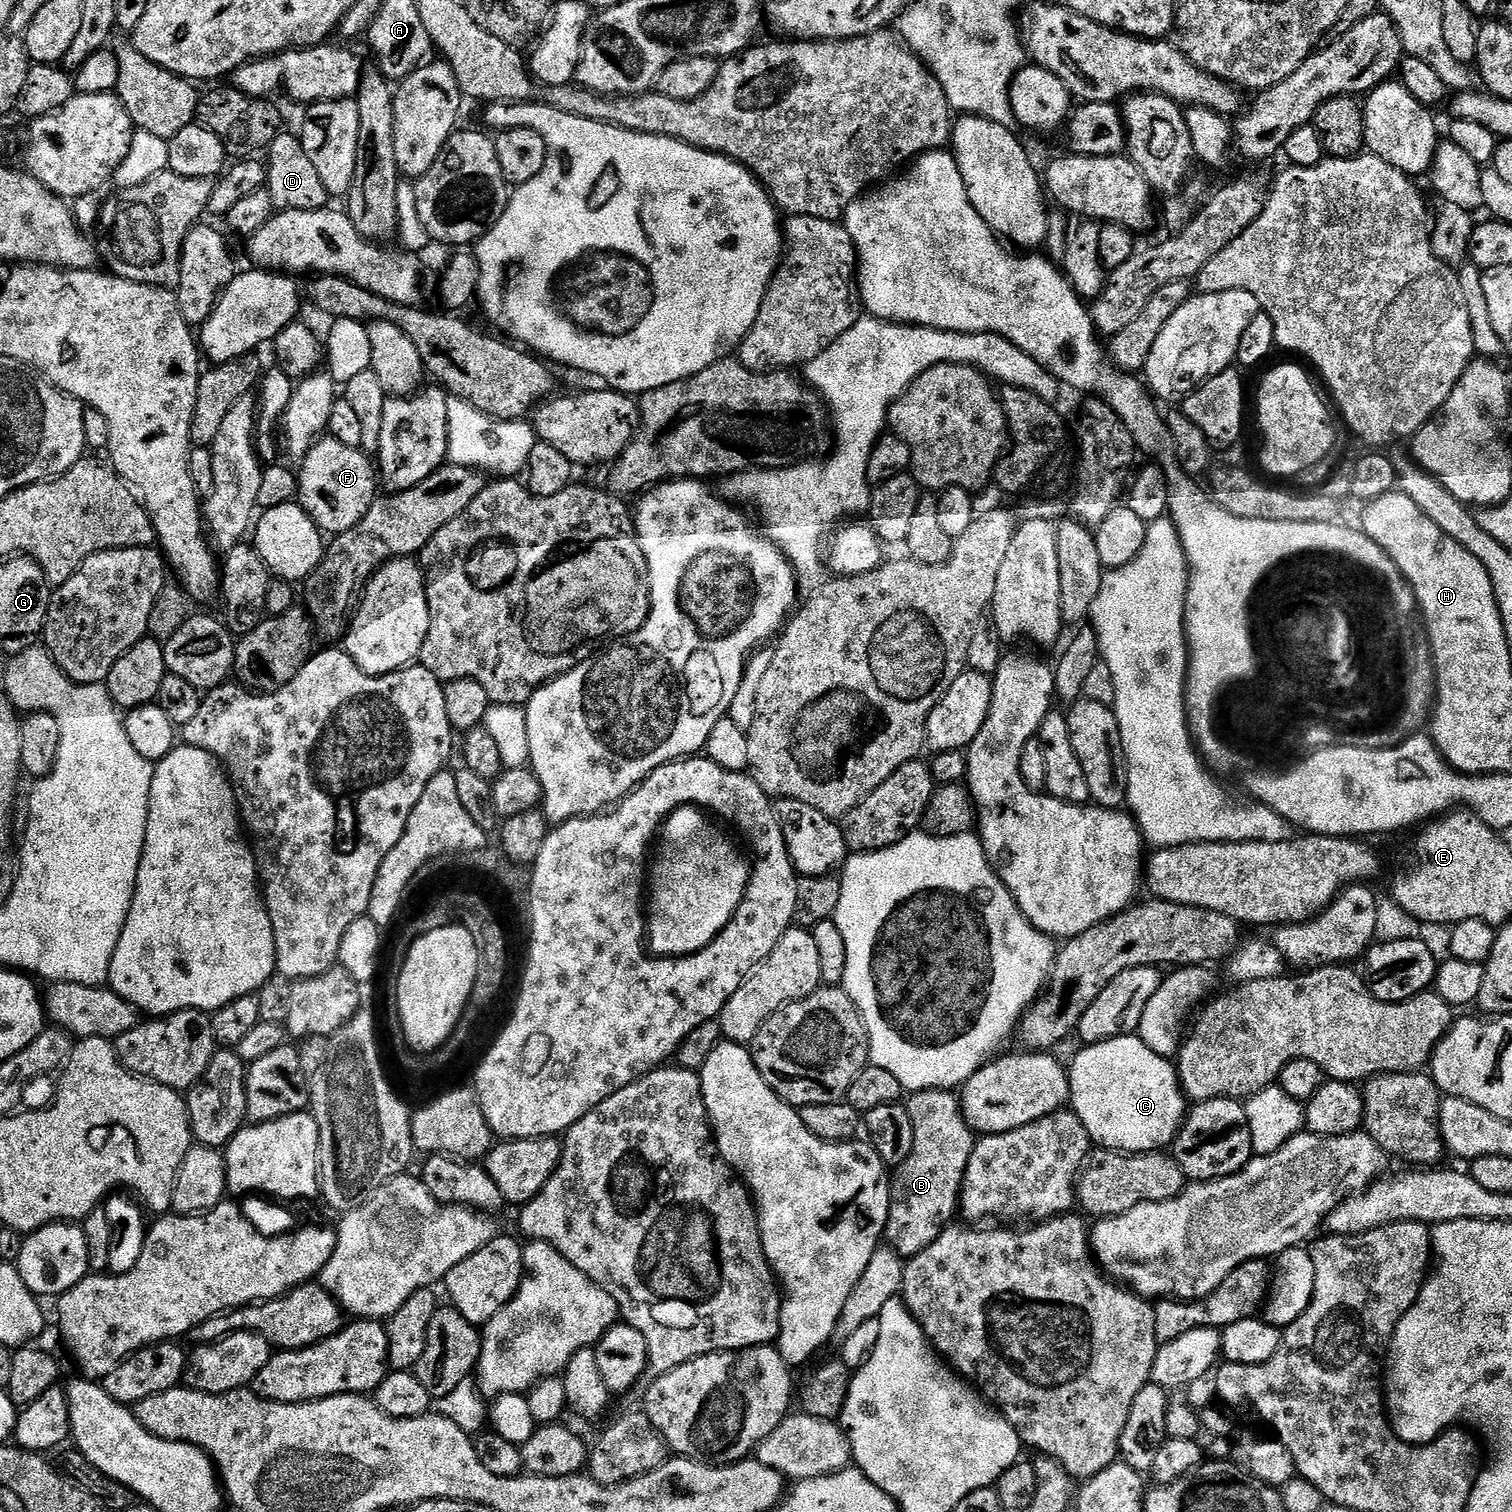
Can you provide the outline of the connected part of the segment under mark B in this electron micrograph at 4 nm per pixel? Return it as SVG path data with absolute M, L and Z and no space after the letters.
M931 1088L925 1092L914 1092L907 1097L906 1107L910 1114L910 1123L914 1126L914 1150L910 1158L902 1162L891 1173L892 1197L886 1240L890 1247L902 1258L911 1258L922 1254L949 1227L952 1215L957 1215L960 1206L960 1191L966 1178L966 1166L970 1166L970 1154L974 1150L977 1137L966 1122L964 1111L960 1108L960 1097L947 1088Z

